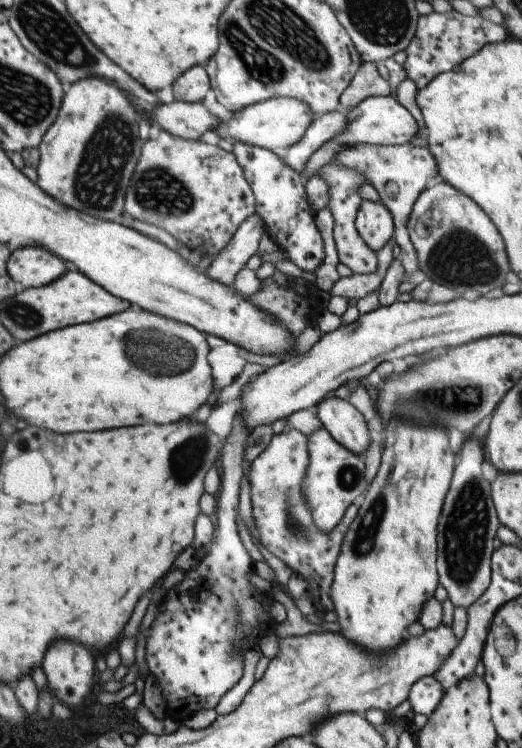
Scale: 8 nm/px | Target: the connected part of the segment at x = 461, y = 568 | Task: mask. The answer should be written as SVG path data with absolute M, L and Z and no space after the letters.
M469 438L463 442L437 524L438 582L447 592L453 608L471 605L489 585L490 557L499 522L490 496L490 484L481 474L484 459L479 440Z

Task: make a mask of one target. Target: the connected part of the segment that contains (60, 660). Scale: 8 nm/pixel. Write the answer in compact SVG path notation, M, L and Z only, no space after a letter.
M55 640L53 644L49 644L41 660L41 670L45 672L48 690L54 701L58 701L70 710L79 706L79 702L83 702L85 694L93 684L93 660L89 650L69 640Z

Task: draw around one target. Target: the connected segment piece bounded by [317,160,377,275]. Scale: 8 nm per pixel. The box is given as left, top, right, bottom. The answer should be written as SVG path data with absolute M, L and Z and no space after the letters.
M335 160L320 165L317 168L317 176L323 180L327 186L329 194L329 202L326 209L332 216L332 234L335 244L335 253L337 254L339 263L343 264L351 270L351 274L372 274L377 269L376 252L371 252L371 248L367 248L359 238L354 226L355 214L361 206L361 191L368 187L367 180L351 168L343 168L339 166Z

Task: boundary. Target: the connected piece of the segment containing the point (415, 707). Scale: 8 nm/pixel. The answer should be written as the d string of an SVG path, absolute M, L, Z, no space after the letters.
M430 675L419 678L410 687L406 700L415 714L429 717L431 712L437 708L437 704L441 702L443 694L444 690L441 688L441 684Z

